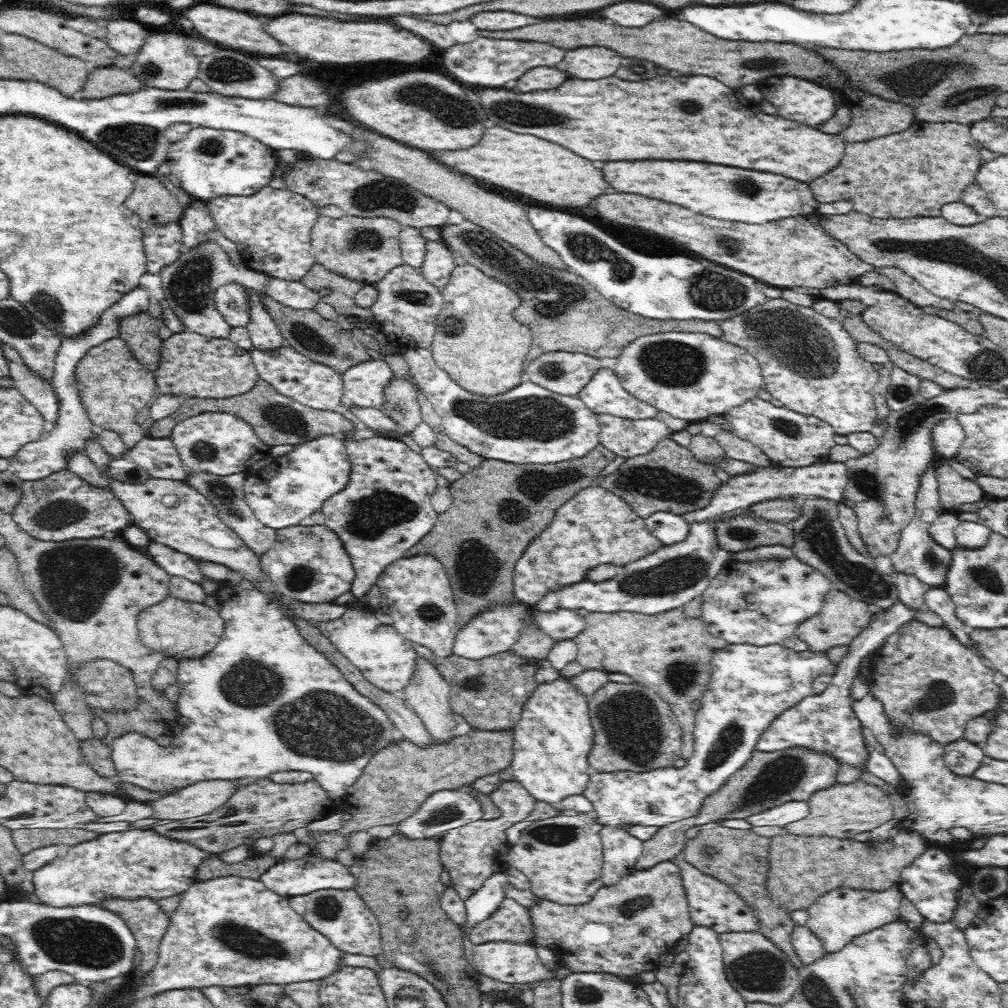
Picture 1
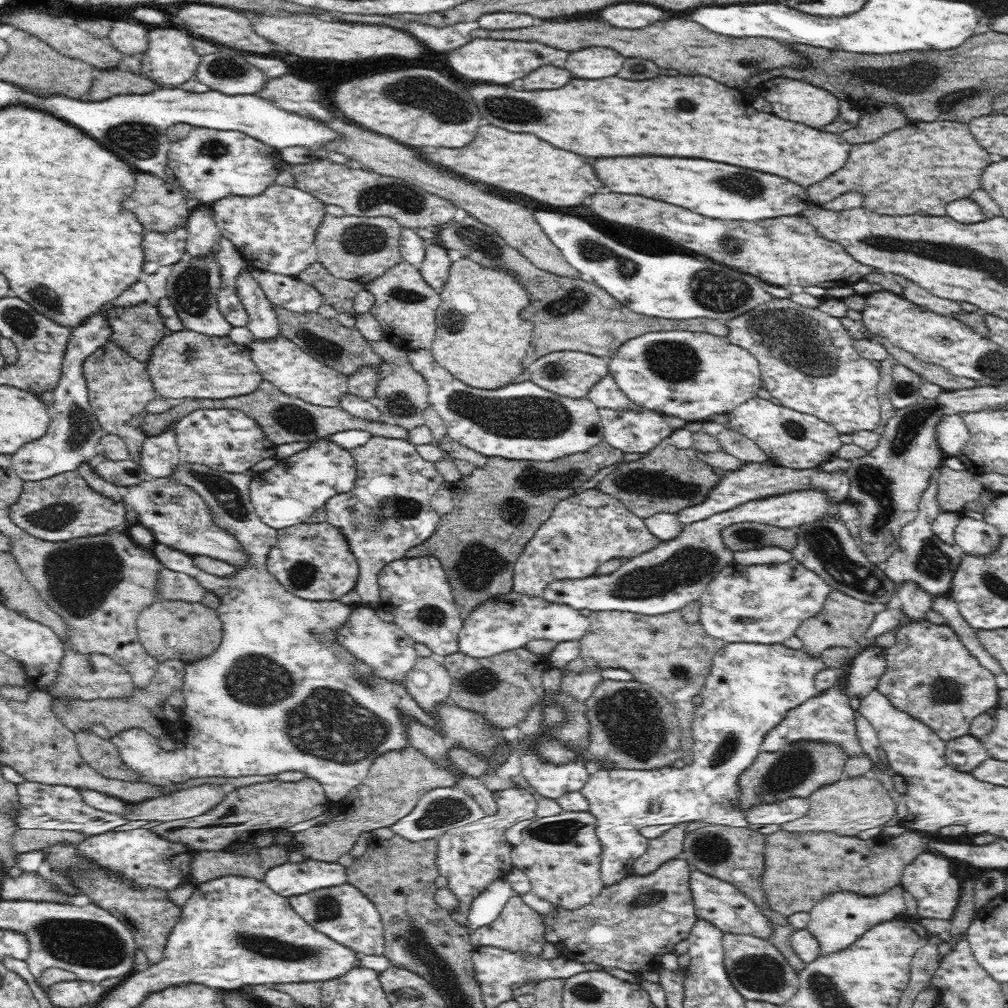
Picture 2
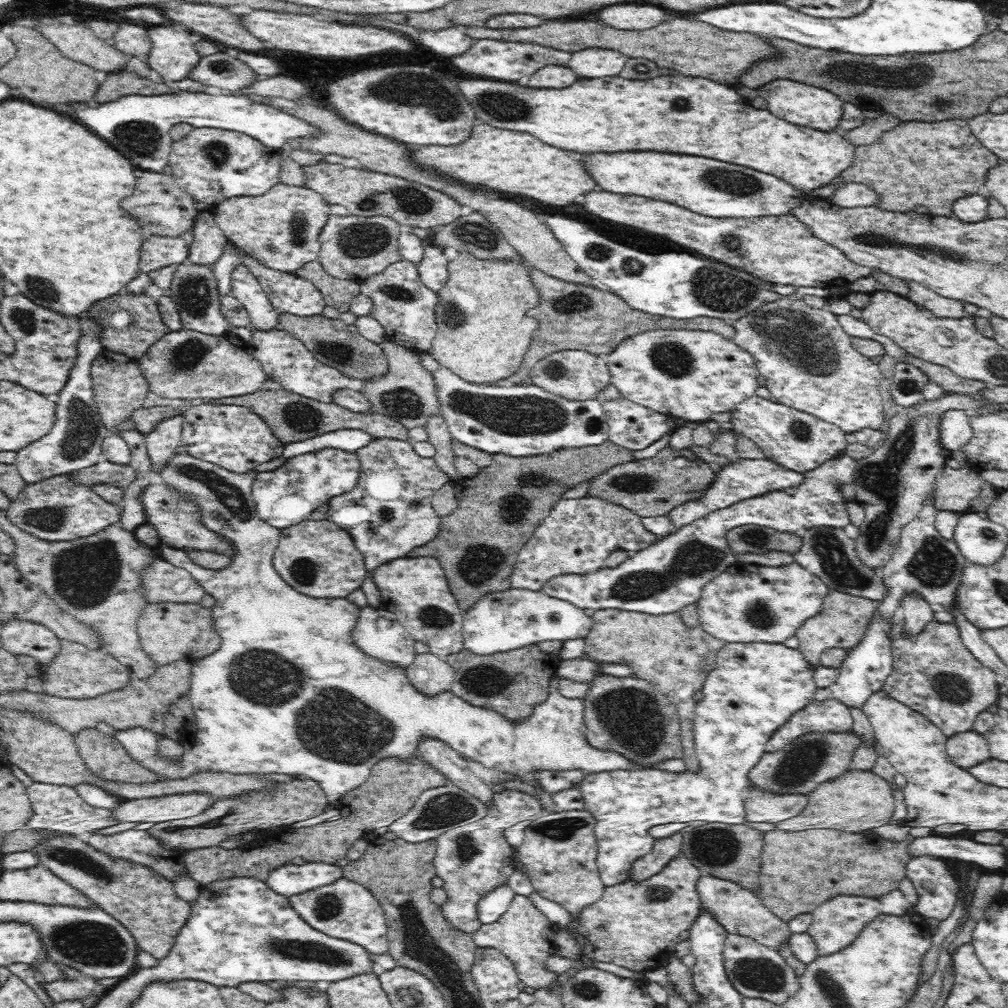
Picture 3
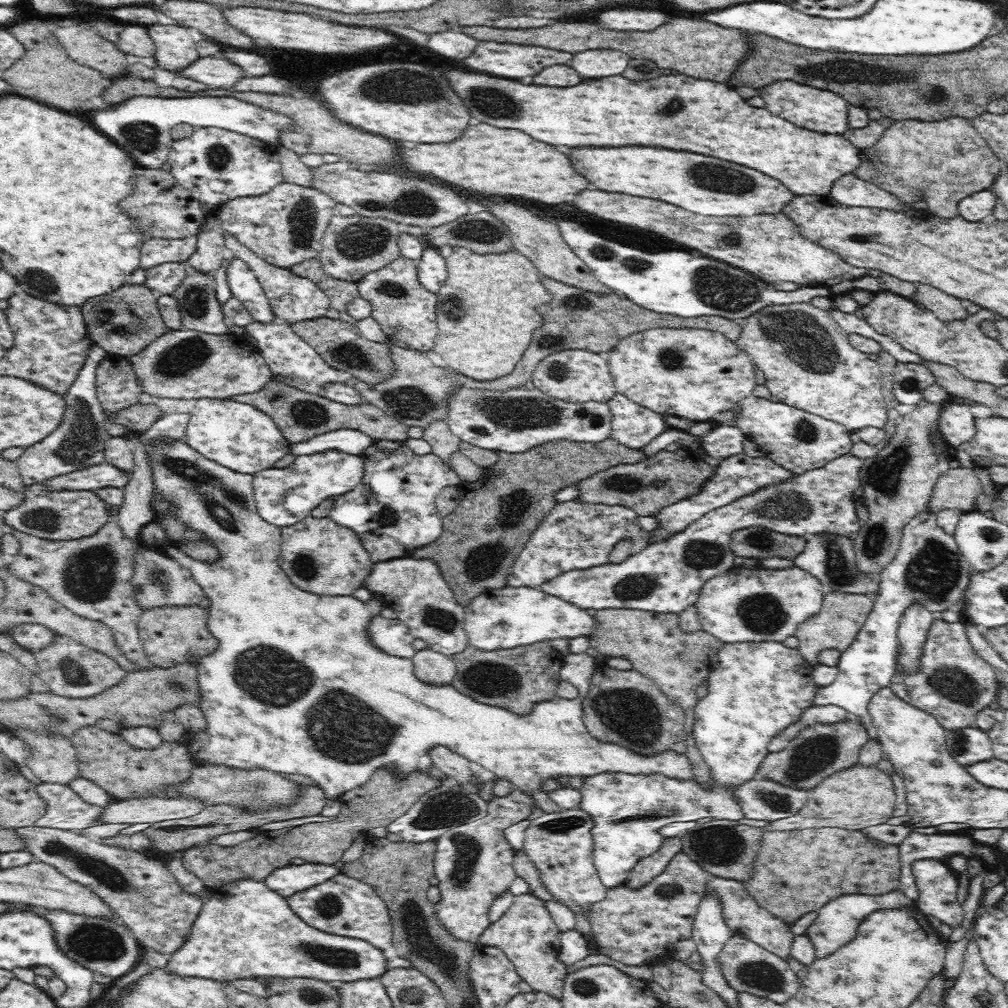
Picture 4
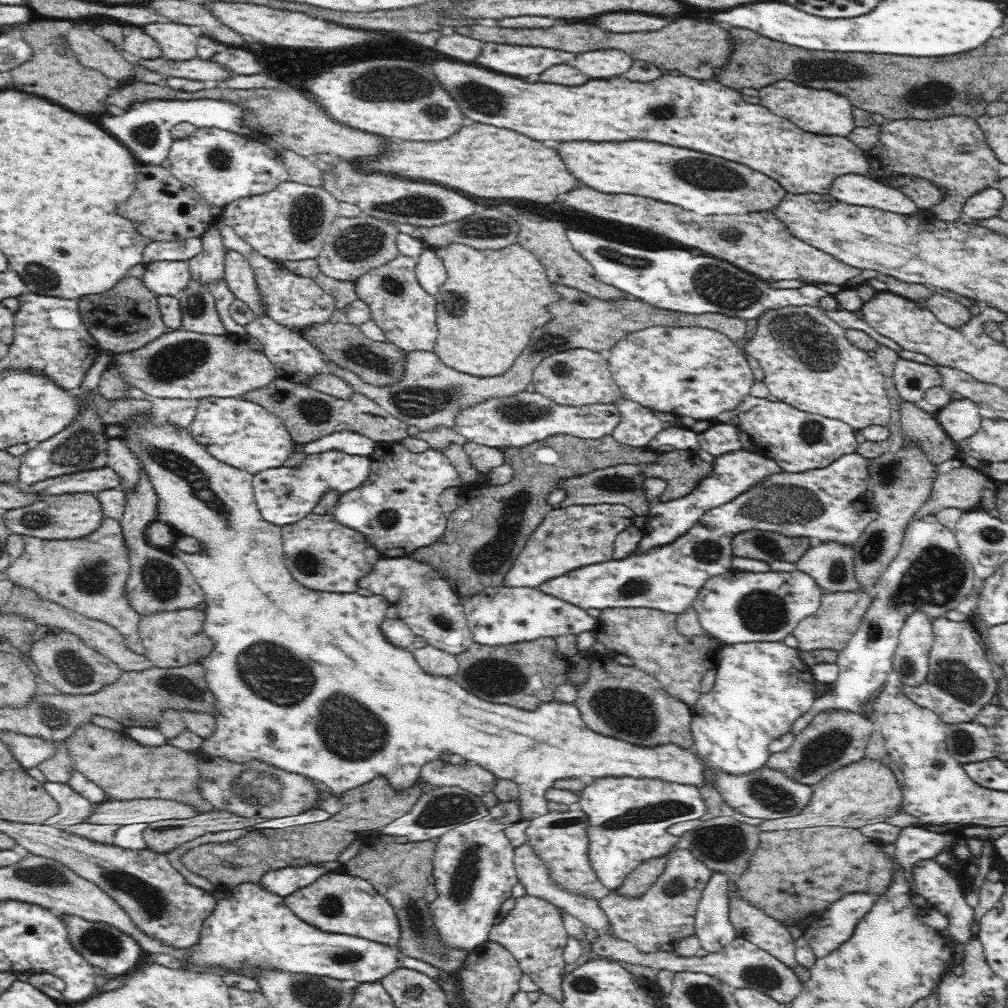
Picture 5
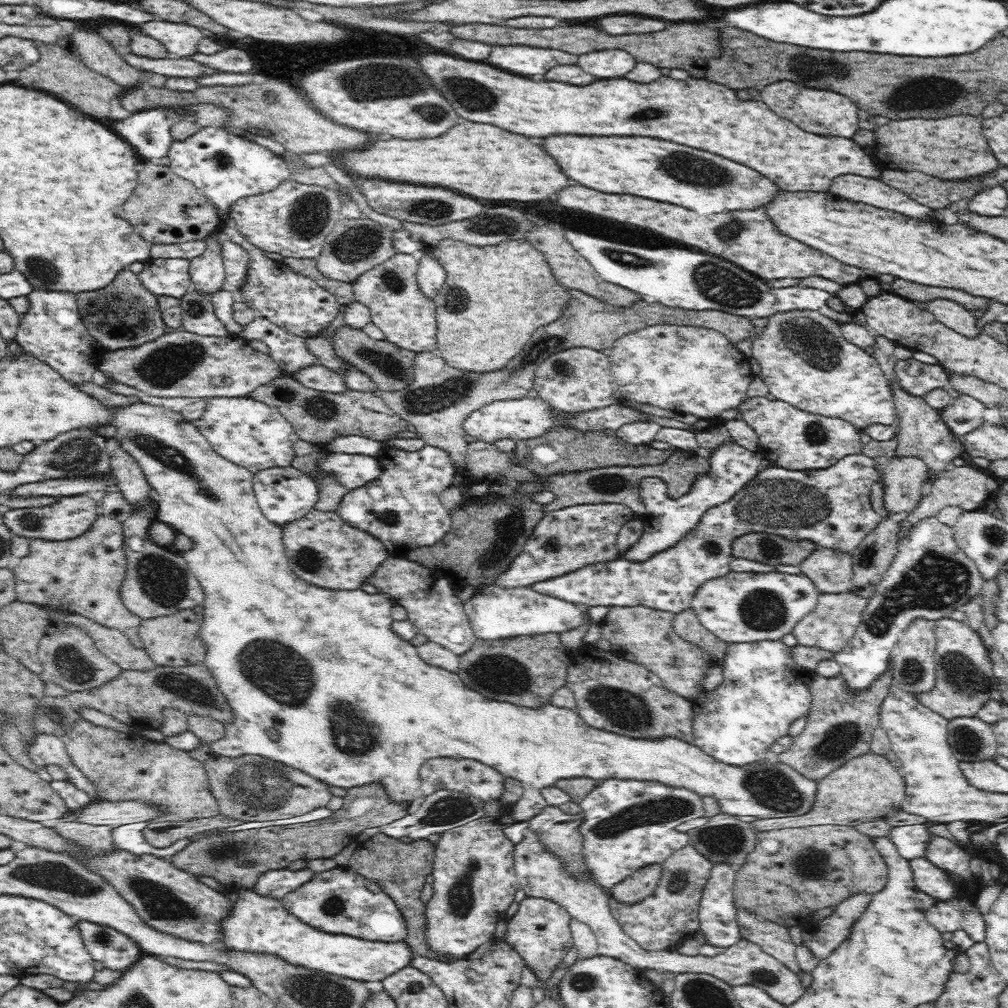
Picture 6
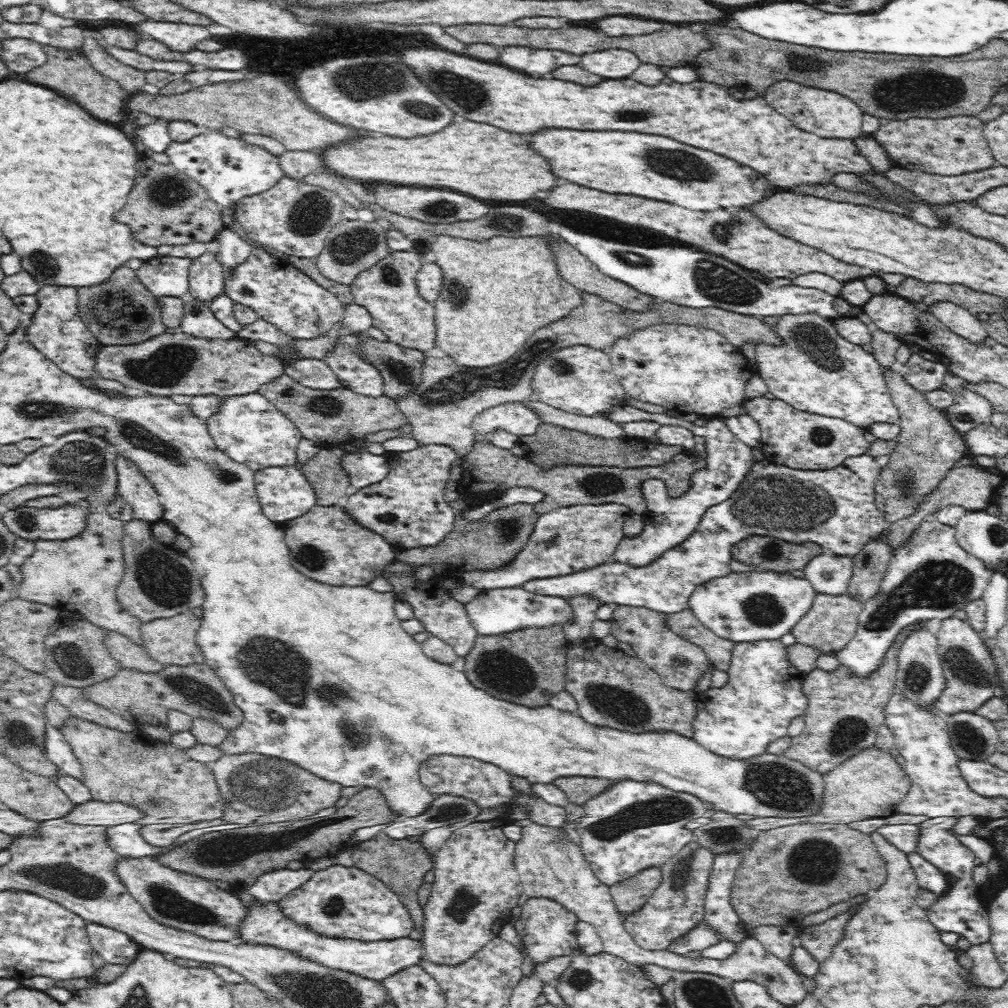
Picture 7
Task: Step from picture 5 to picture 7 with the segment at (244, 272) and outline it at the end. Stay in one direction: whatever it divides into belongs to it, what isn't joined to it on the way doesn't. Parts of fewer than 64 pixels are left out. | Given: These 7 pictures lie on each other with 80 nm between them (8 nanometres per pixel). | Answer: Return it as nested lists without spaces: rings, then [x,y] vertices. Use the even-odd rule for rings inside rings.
[[[228,227],[222,229],[215,238],[218,241],[217,259],[225,268],[234,268],[236,264],[246,262],[246,259],[251,255],[252,245],[236,231],[232,231]]]

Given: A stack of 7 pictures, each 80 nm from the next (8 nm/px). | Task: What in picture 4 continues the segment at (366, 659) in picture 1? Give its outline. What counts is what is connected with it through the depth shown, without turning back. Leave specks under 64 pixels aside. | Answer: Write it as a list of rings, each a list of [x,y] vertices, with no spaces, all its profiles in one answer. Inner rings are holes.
[[[382,615],[372,617],[367,626],[367,631],[369,632],[369,637],[372,643],[376,647],[382,649],[384,653],[388,653],[394,656],[400,656],[402,658],[412,659],[415,656],[416,648],[413,646],[415,641],[414,636],[409,631],[408,626],[406,626],[400,619],[387,619]]]

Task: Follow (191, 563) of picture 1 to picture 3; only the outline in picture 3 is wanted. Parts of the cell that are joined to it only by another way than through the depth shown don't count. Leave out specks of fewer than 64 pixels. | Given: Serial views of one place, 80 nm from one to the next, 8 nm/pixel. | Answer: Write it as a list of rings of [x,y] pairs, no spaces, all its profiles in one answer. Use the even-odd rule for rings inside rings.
[[[183,449],[172,454],[158,474],[170,489],[199,508],[201,524],[229,540],[233,554],[226,568],[204,568],[192,561],[183,549],[162,545],[157,550],[166,562],[184,568],[206,594],[214,597],[212,627],[220,635],[221,646],[213,654],[192,663],[189,691],[192,706],[196,710],[198,730],[192,734],[192,740],[184,743],[184,754],[179,763],[158,757],[160,734],[142,727],[120,730],[114,734],[132,758],[152,772],[170,779],[188,778],[199,771],[291,774],[316,781],[329,802],[333,803],[349,791],[358,790],[368,780],[371,768],[378,761],[396,757],[408,763],[412,756],[419,756],[418,745],[426,739],[440,740],[464,758],[481,762],[487,768],[506,774],[505,777],[514,780],[518,778],[523,782],[529,782],[527,774],[530,771],[577,769],[586,774],[644,768],[660,769],[668,773],[686,771],[686,763],[682,758],[666,758],[660,760],[660,763],[643,766],[619,752],[612,754],[613,750],[608,750],[606,754],[601,748],[592,747],[584,733],[583,699],[562,696],[558,691],[560,677],[555,674],[549,680],[546,699],[533,708],[531,716],[521,720],[509,720],[495,710],[472,706],[451,691],[440,692],[435,696],[416,691],[405,672],[388,672],[388,668],[380,668],[380,664],[364,660],[364,656],[360,656],[360,652],[348,644],[348,628],[352,628],[352,620],[356,620],[356,608],[360,606],[348,600],[347,596],[360,589],[368,576],[364,558],[354,546],[348,531],[329,519],[307,519],[295,526],[277,530],[264,523],[256,511],[251,493],[256,472],[230,472],[212,462],[193,458]]]

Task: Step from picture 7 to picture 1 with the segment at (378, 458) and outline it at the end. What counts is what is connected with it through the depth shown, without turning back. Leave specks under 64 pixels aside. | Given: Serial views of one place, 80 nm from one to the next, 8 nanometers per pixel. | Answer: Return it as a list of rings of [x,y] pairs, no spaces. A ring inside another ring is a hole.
[[[324,435],[296,445],[264,469],[250,471],[245,483],[245,502],[256,519],[274,531],[301,525],[311,514],[321,511],[323,502],[345,488],[351,473],[347,448],[335,435]]]

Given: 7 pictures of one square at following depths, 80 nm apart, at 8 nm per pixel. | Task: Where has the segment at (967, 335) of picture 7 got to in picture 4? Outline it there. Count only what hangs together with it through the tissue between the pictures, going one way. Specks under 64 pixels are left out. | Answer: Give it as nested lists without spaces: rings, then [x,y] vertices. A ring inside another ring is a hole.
[[[916,284],[918,295],[912,300],[923,309],[933,313],[941,321],[964,320],[969,313],[963,308],[962,300],[946,295],[940,289],[930,285]]]

